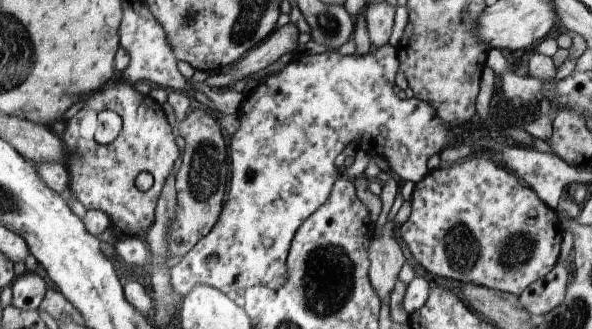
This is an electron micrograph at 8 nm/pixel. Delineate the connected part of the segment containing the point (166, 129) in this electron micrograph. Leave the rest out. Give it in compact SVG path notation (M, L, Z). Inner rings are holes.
M120 84L109 85L83 101L83 108L66 122L63 135L60 135L69 149L67 161L68 173L71 175L69 188L73 197L88 210L101 210L111 218L113 233L121 239L145 235L155 220L155 205L160 197L161 187L174 171L175 161L179 159L179 149L171 125L165 119L163 107L149 94L142 94ZM106 109L117 112L123 124L120 134L108 145L95 142L96 116ZM142 171L154 177L152 187L140 191L135 186L135 177Z

